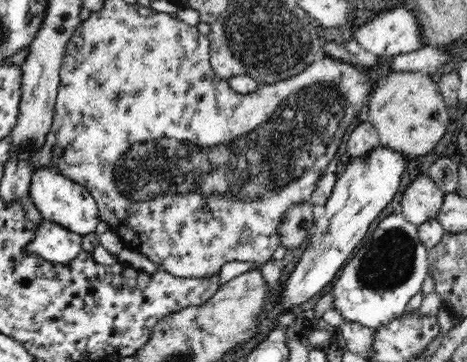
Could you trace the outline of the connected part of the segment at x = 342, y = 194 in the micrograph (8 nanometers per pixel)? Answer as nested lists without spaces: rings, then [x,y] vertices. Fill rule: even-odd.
[[[379,146],[370,155],[348,162],[343,174],[336,178],[330,197],[324,204],[324,217],[310,231],[309,246],[303,251],[294,270],[289,274],[280,292],[279,303],[283,312],[291,311],[319,294],[349,260],[351,252],[369,232],[371,222],[393,200],[399,190],[405,170],[405,155],[392,148]]]

